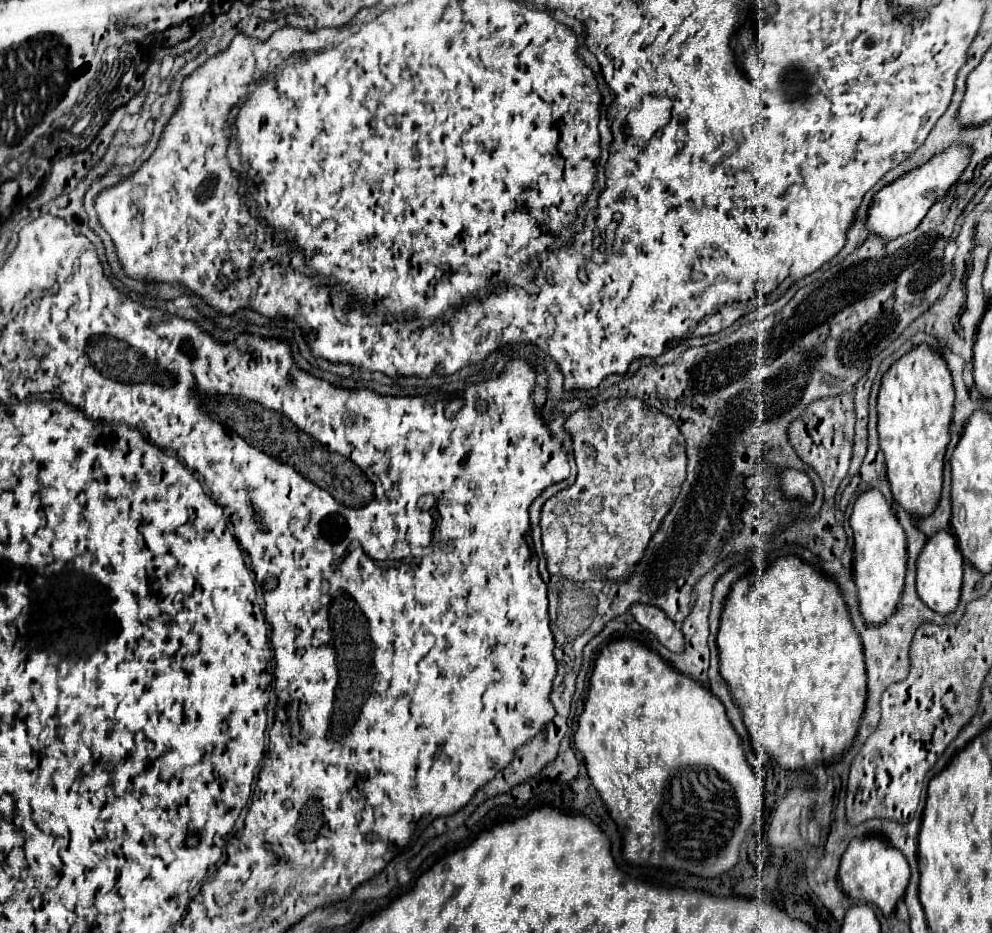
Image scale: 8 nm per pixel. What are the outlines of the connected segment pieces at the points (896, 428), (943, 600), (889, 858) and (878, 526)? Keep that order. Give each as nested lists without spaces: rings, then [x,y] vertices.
[[[920,344],[884,374],[878,394],[878,434],[894,500],[912,516],[930,516],[942,494],[946,446],[954,414],[954,386],[944,358]]]
[[[936,532],[928,538],[920,558],[918,558],[918,576],[916,588],[926,606],[930,606],[938,614],[952,614],[958,608],[960,588],[962,588],[962,552],[958,548],[956,538],[950,532]]]
[[[854,838],[842,856],[838,878],[844,894],[848,894],[854,900],[876,904],[884,916],[890,916],[894,914],[898,900],[906,892],[910,880],[910,866],[904,854],[888,846],[888,842],[880,838]]]
[[[872,488],[858,496],[854,512],[850,516],[854,530],[854,576],[858,588],[860,612],[866,624],[880,626],[896,612],[906,576],[906,534],[896,520],[892,508],[884,500],[882,492]]]

